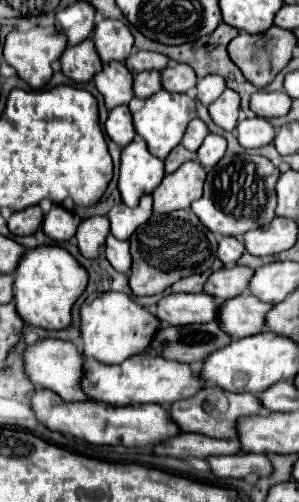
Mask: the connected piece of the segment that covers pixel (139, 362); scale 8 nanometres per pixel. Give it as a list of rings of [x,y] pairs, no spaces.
[[[147,352],[135,354],[121,364],[103,364],[99,360],[87,358],[83,364],[81,388],[93,402],[105,402],[111,406],[129,406],[129,404],[173,404],[175,400],[185,400],[201,388],[201,380],[191,376],[193,368],[187,364],[175,364],[151,356]]]

